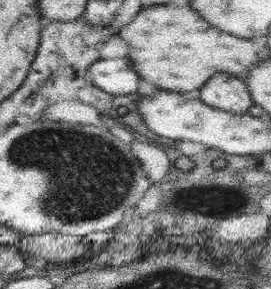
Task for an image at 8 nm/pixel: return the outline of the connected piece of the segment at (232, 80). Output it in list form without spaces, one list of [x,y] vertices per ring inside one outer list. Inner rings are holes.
[[[230,73],[210,76],[202,85],[199,98],[210,107],[238,115],[248,113],[248,108],[254,104],[245,81]]]

